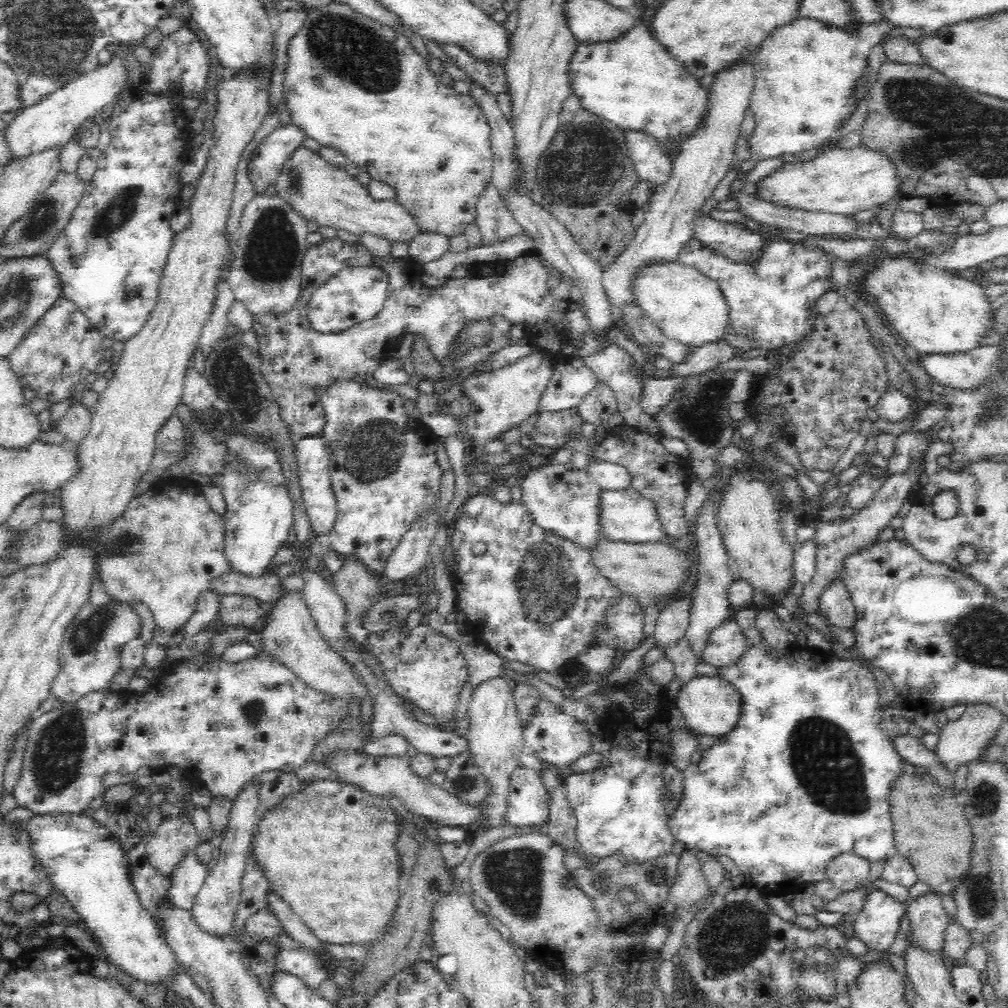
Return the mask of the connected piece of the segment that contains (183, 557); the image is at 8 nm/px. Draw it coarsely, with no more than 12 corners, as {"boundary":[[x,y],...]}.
{"boundary":[[168,484],[92,533],[40,520],[21,569],[89,548],[108,594],[173,636],[232,571],[225,518]]}

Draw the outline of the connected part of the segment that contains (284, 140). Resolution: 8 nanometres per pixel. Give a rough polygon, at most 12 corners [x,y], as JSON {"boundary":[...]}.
{"boundary":[[292,122],[252,152],[256,193],[273,186],[280,168],[306,135]]}

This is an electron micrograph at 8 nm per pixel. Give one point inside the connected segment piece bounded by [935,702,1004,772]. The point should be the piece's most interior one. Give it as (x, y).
(960, 740)

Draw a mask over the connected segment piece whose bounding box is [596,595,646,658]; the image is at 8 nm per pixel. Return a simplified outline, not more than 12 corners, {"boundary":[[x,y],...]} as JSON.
{"boundary":[[624,595],[607,612],[608,632],[596,638],[622,658],[646,638],[644,612]]}

